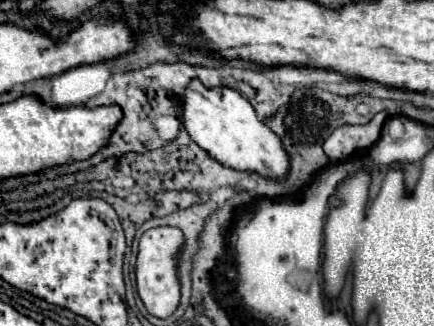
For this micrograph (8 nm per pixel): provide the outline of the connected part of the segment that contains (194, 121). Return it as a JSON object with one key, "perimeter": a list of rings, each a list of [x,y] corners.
{"perimeter":[[[193,78],[181,92],[169,92],[169,100],[179,108],[181,122],[189,136],[217,162],[235,170],[257,172],[265,178],[283,178],[289,168],[289,156],[277,134],[273,134],[255,114],[253,106],[233,88],[207,88]]]}

